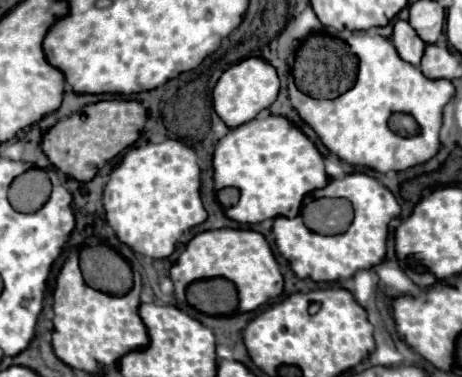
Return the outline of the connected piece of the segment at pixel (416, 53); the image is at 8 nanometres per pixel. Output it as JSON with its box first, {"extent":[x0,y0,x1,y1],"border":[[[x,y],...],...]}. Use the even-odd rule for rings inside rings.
{"extent":[391,20,425,66],"border":[[[397,20],[395,22],[395,30],[393,30],[393,36],[391,36],[391,42],[395,44],[399,56],[413,64],[413,66],[419,66],[421,62],[421,56],[425,52],[425,42],[415,34],[415,30],[411,30],[411,24],[405,22],[405,20]]]}

